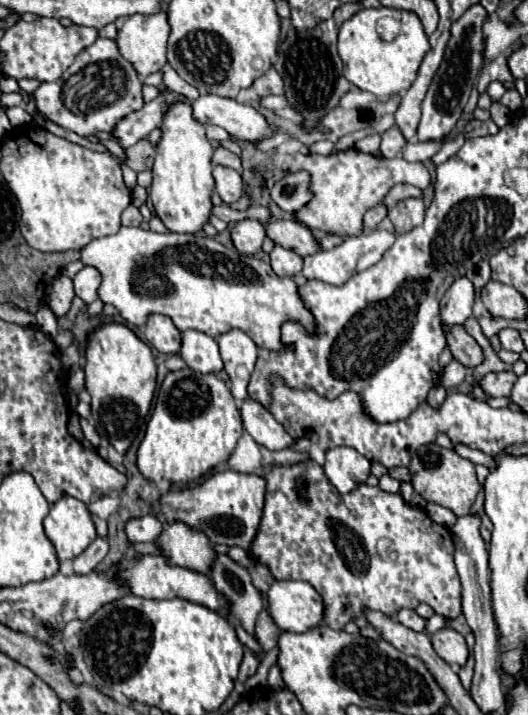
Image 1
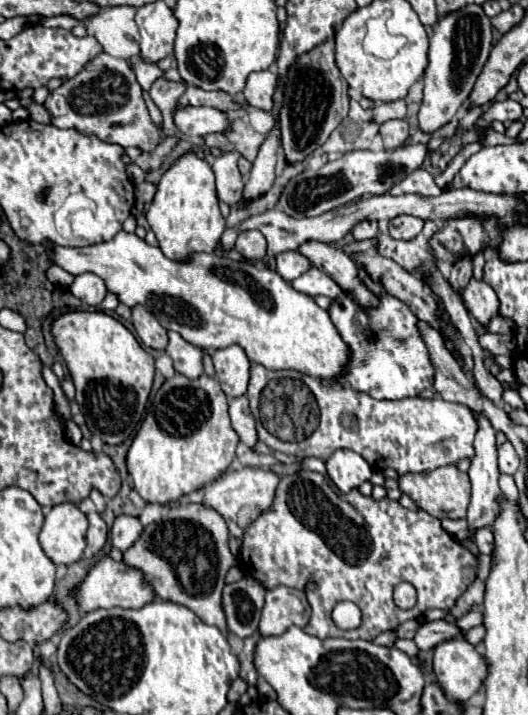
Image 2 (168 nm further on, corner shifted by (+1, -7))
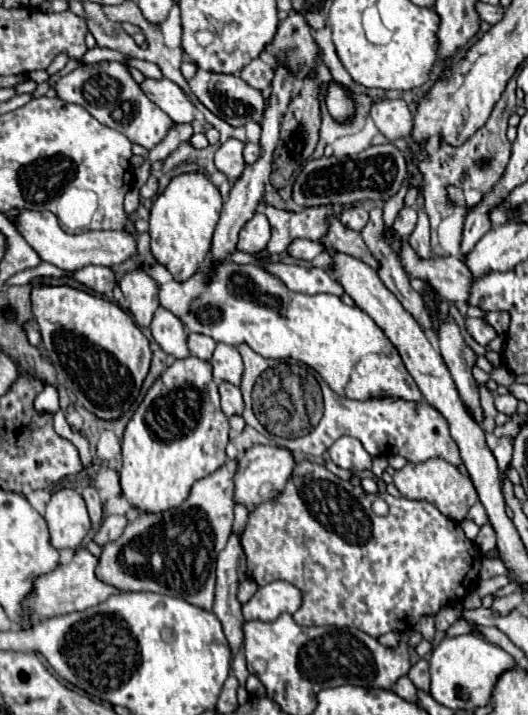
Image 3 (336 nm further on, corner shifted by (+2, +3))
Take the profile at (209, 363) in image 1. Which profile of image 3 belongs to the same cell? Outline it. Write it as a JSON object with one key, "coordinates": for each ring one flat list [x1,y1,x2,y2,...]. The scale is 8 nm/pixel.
{"coordinates":[[158,308,154,314,154,320,150,324,150,330,152,330,154,340,160,344,160,348,166,354,170,354,178,360,190,356,188,334,186,334,182,322,170,310]]}

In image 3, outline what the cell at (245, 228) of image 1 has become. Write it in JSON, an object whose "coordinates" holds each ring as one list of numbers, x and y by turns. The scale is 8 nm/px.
{"coordinates":[[256,212,252,220,246,222,246,226,240,230,238,238,238,250,254,254,262,248,266,248,270,240,270,224,262,212]]}

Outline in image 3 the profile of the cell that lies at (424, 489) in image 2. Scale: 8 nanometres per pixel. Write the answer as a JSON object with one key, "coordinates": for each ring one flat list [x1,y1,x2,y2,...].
{"coordinates":[[432,458,432,460,420,462,420,464,408,462,402,470,398,470,394,474,394,484,402,496,406,496,410,500,426,500,426,502,434,504,444,516,448,516,456,522,464,520,470,506,474,506,478,502,478,494,474,492,474,484,470,484,470,476,462,474,456,466,446,464,446,460,442,460,442,458]]}

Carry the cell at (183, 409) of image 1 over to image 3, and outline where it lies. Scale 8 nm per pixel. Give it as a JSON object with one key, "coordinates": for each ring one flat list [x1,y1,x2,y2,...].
{"coordinates":[[196,356,176,360,152,384,122,438,122,496,138,510,164,512,180,506,192,484,222,468,230,422,220,408,212,366]]}

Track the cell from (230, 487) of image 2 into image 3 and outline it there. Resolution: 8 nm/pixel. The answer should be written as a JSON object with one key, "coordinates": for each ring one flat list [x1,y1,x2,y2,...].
{"coordinates":[[260,444,252,446,238,460,238,468,234,474,234,504,256,508,262,502,272,500,274,496,282,492,288,476,292,474,292,468,294,468,294,458,290,450,274,448,274,446,260,446]]}

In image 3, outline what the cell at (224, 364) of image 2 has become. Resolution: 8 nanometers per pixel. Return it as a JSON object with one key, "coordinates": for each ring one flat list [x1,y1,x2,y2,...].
{"coordinates":[[216,344,216,350,214,350,210,364,214,368,214,378,218,382,230,382,234,386,240,386,244,362,242,362,242,356,236,346]]}

